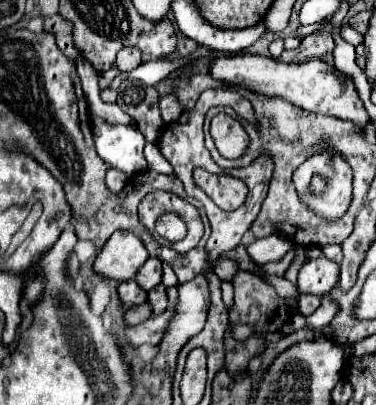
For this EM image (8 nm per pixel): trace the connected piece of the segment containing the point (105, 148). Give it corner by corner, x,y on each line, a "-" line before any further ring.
93,116
91,132
97,156
103,162
123,170
127,176
145,168
145,138
139,130
121,124
109,124
103,118

